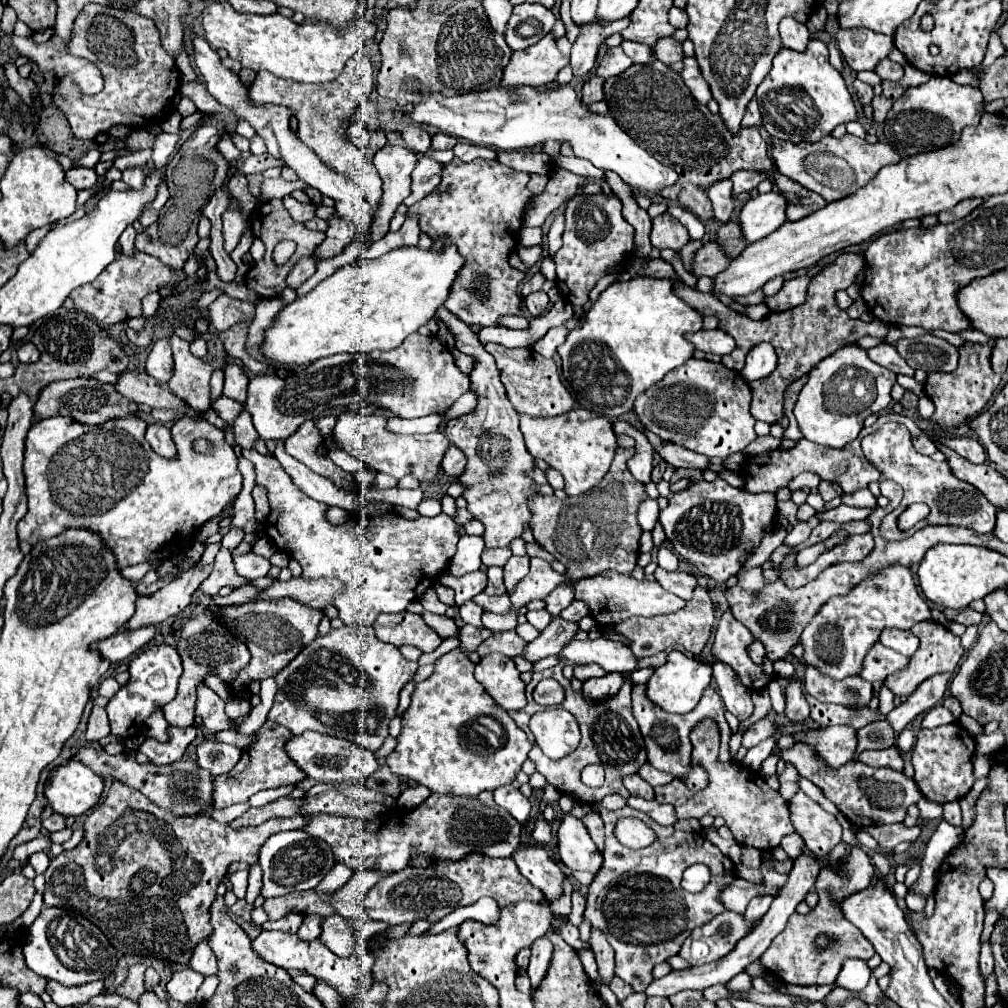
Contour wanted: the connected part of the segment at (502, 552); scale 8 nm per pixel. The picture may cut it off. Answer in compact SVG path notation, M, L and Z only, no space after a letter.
M492 548L492 550L484 550L482 554L482 564L486 566L504 566L506 560L512 556L512 550L506 548Z

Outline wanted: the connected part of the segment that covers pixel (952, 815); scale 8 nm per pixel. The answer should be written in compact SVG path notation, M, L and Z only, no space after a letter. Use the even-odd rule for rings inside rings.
M952 802L952 804L946 804L944 806L944 816L942 816L948 824L952 826L960 826L962 822L962 812L960 812L960 804L958 802Z

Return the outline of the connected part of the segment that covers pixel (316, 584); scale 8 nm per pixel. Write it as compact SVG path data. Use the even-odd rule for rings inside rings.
M290 578L288 582L272 582L268 588L260 590L256 600L278 600L278 598L292 598L304 606L318 608L332 604L334 592L338 592L342 584L338 580L302 580Z

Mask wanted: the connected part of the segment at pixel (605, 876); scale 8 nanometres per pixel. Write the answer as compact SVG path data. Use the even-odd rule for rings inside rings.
M624 806L614 812L600 808L600 816L606 828L602 850L604 866L602 872L596 874L592 886L588 888L588 904L584 916L592 926L600 928L606 934L610 946L614 948L614 972L636 992L644 992L646 986L654 980L652 968L676 956L682 948L682 942L690 936L694 928L708 924L714 916L724 912L722 904L718 904L718 892L722 892L722 888L734 878L734 864L700 832L682 832L674 826L660 826L648 814L630 806ZM626 816L636 816L642 822L646 822L658 834L658 840L644 850L624 848L614 838L612 826L614 820ZM698 862L710 868L712 880L706 884L702 892L690 894L682 890L680 880L682 872Z

